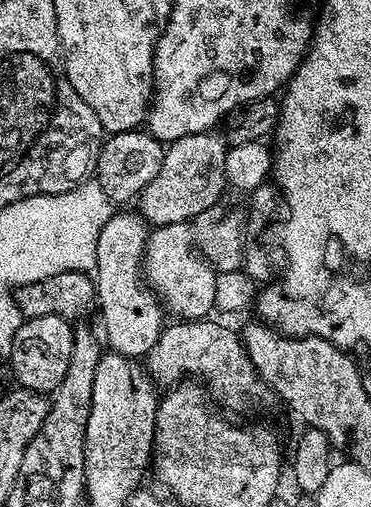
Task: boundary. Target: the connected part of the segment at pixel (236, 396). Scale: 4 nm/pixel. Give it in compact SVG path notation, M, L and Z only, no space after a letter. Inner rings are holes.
M181 320L179 323L172 323L176 325L169 324L158 343L154 343L154 347L148 352L148 374L160 387L171 387L185 379L199 379L206 386L207 392L225 410L240 409L243 405L266 404L274 397L273 390L256 372L241 334L212 320Z

